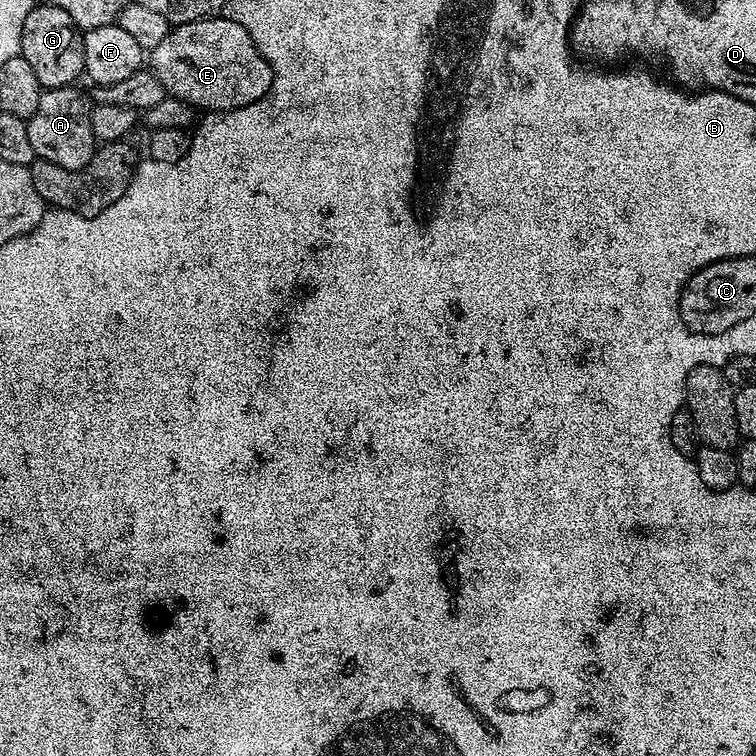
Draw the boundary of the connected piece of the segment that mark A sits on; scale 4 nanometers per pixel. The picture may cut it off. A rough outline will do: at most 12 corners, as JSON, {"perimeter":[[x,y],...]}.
{"perimeter":[[43,89],[26,122],[36,157],[85,168],[98,147],[93,101]]}

